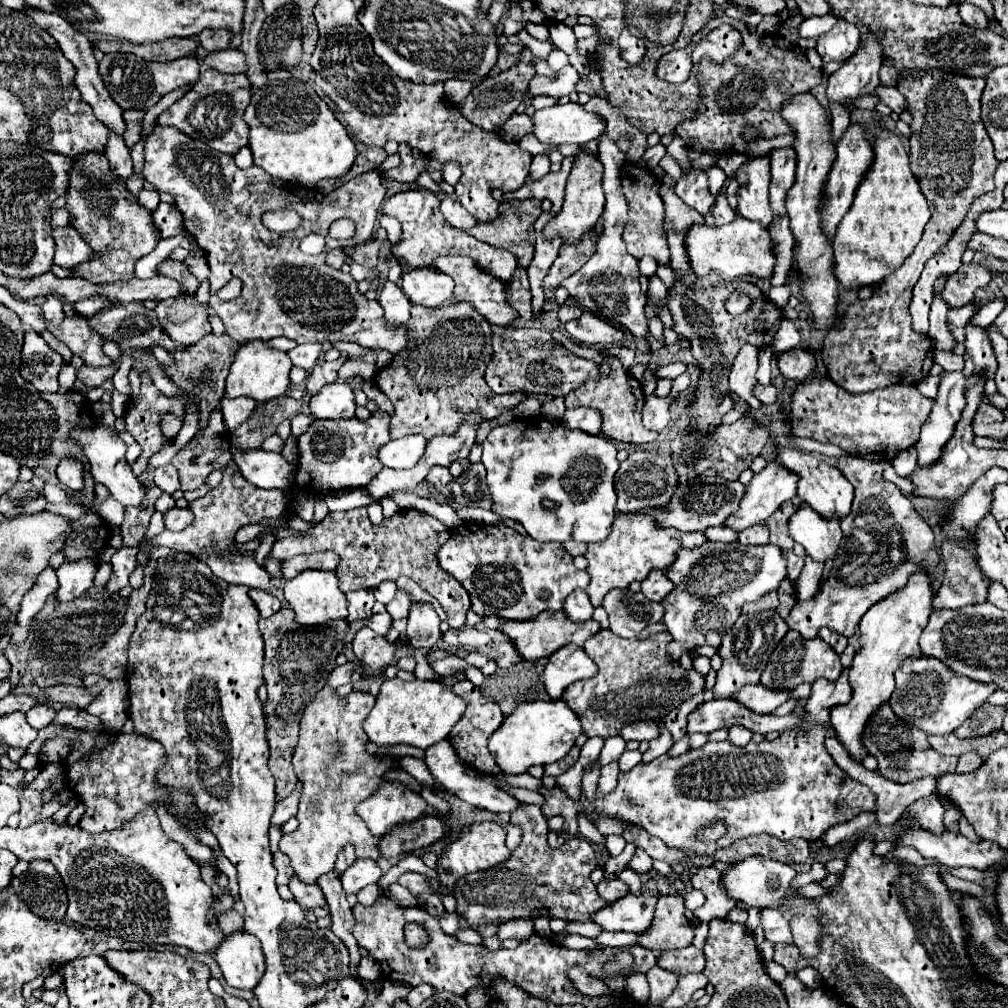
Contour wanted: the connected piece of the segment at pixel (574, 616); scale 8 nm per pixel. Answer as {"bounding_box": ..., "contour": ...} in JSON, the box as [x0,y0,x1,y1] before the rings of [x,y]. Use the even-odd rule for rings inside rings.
{"bounding_box":[564,591,594,621],"contour":[[[574,591],[570,593],[570,597],[566,597],[564,601],[564,613],[570,621],[588,621],[592,619],[592,613],[594,613],[594,607],[590,603],[590,599],[586,597],[586,591]]]}

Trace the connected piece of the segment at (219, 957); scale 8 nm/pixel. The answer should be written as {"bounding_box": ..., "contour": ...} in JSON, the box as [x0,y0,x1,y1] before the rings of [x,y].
{"bounding_box":[216,933,266,991],"contour":[[[250,933],[228,935],[216,951],[216,961],[230,987],[252,991],[264,975],[266,963],[260,941]]]}

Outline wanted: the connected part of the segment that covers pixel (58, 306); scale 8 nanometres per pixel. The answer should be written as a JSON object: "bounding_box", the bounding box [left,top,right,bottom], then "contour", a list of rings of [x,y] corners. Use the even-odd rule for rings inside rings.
{"bounding_box":[40,297,64,325],"contour":[[[52,297],[52,299],[42,299],[40,303],[42,311],[44,311],[44,317],[46,321],[50,321],[52,325],[60,325],[64,319],[64,311],[62,311],[62,301],[58,297]]]}

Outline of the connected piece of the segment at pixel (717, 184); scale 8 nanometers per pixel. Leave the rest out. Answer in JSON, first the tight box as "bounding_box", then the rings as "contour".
{"bounding_box":[706,165,726,195],"contour":[[[716,165],[710,167],[706,173],[708,173],[708,181],[710,181],[712,195],[718,195],[718,189],[722,189],[722,185],[726,181],[726,173],[720,167],[716,167]]]}

